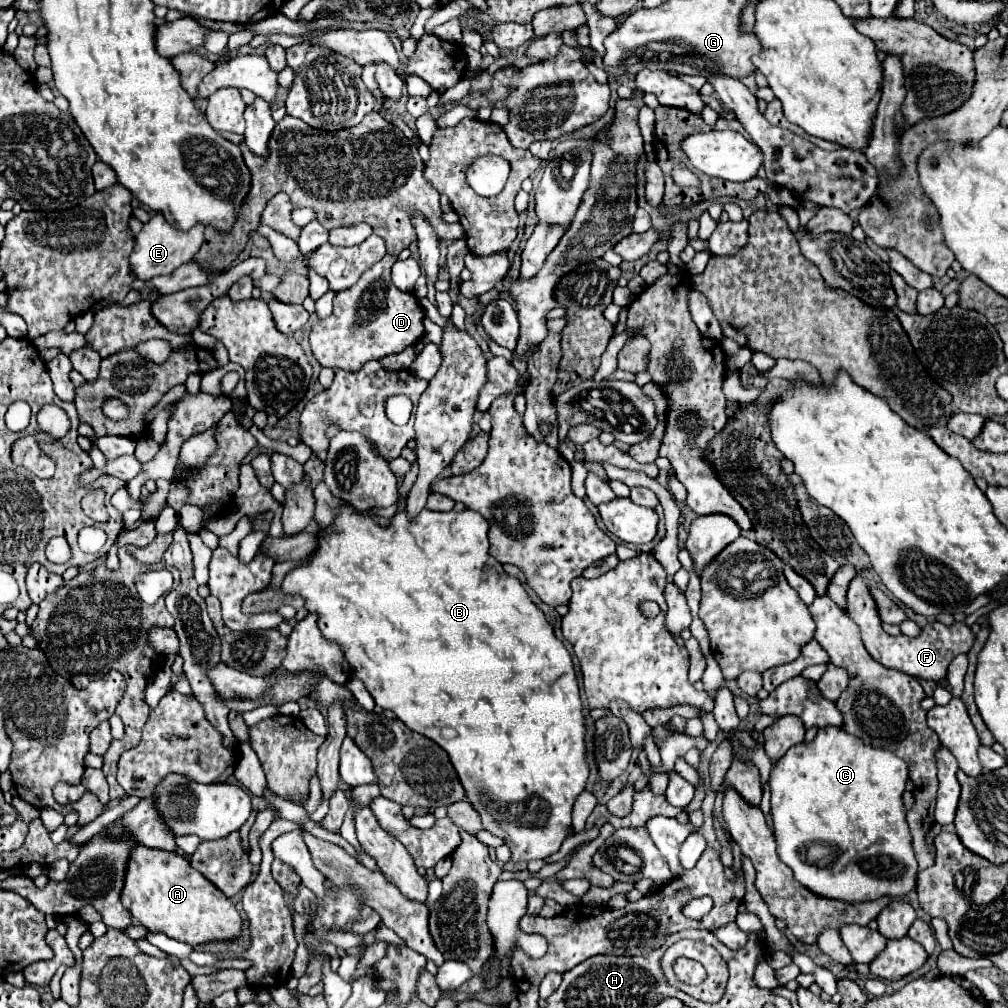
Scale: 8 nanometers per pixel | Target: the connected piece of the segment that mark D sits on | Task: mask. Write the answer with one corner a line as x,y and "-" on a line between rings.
386,254
376,266
364,270
356,286
342,290
334,298
334,310
328,318
320,320
310,332
310,348
322,368
340,368
356,372
370,360
398,354
414,346
424,336
424,308
412,292
402,292
390,278
390,268
396,256

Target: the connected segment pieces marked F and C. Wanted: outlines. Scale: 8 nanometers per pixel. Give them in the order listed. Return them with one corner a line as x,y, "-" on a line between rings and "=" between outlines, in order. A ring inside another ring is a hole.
856,576
850,582
848,588
848,616
858,624
860,632
862,632
862,642
868,650
868,654
880,662
886,668
904,672
908,676
914,678
922,678
922,680
946,680
948,676
948,666
950,662
958,656
958,654
968,654
972,644
974,644
974,634
972,630
962,624
956,622
952,626
944,626
940,622
930,622
930,628
922,628
922,632
916,638
908,638
908,636
888,636
882,626
880,626
880,618
878,618
878,610
876,604
868,592
868,586
864,584
864,580
860,576
=
822,728
816,738
810,744
798,744
792,746
772,768
770,774
770,788
772,788
772,820
774,820
774,834
776,834
776,842
778,842
778,856
780,860
792,870
796,882
800,882
804,888
812,890
814,894
822,896
822,898
832,898
832,900
842,900
848,904
860,904
860,902
870,902
870,900
878,900
882,896
896,896
896,898
904,898
908,896
912,890
916,890
916,876
918,876
918,862
914,858
914,850
912,850
912,836
908,830
908,822
906,822
906,808
902,802
902,794
904,794
904,786
908,780
908,766
904,760
900,760
896,754
882,750
882,748
872,748
872,746
864,746
860,742
860,738
846,734
842,728
-
820,844
830,846
830,860
816,860
816,856
812,854
814,848
818,848

